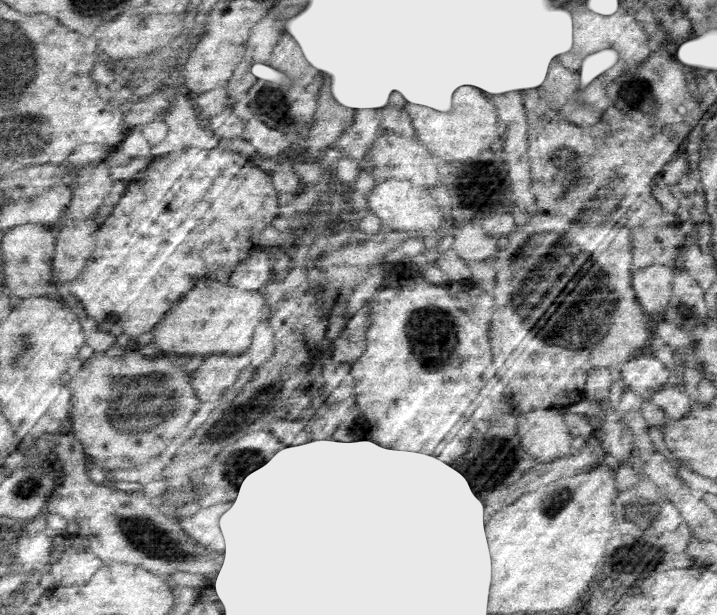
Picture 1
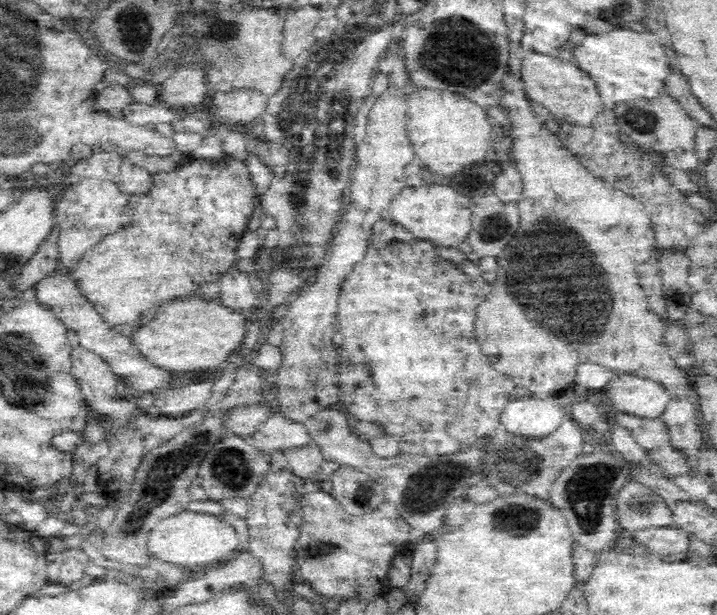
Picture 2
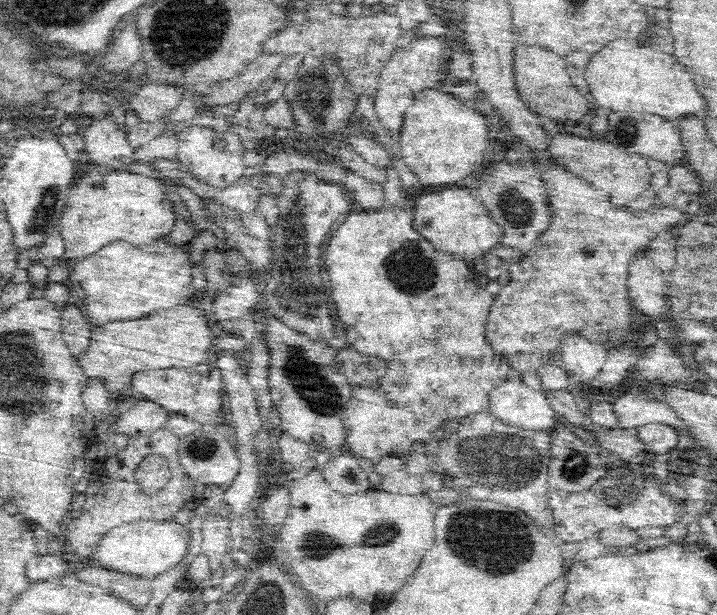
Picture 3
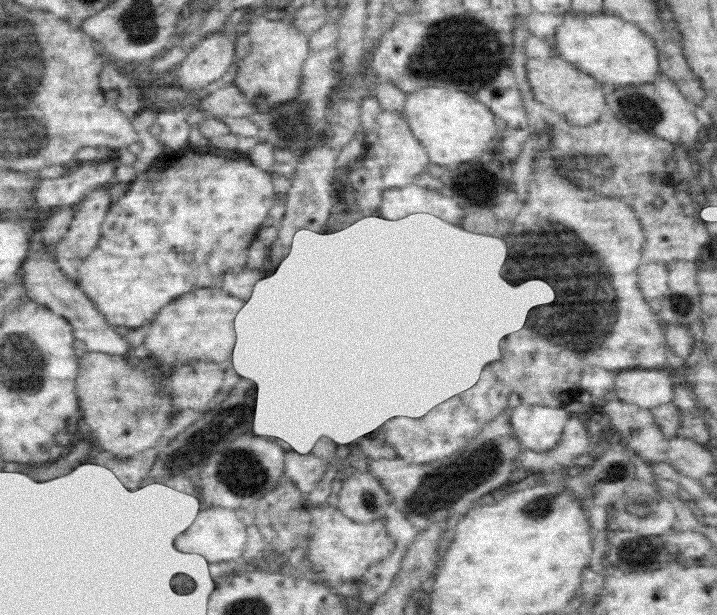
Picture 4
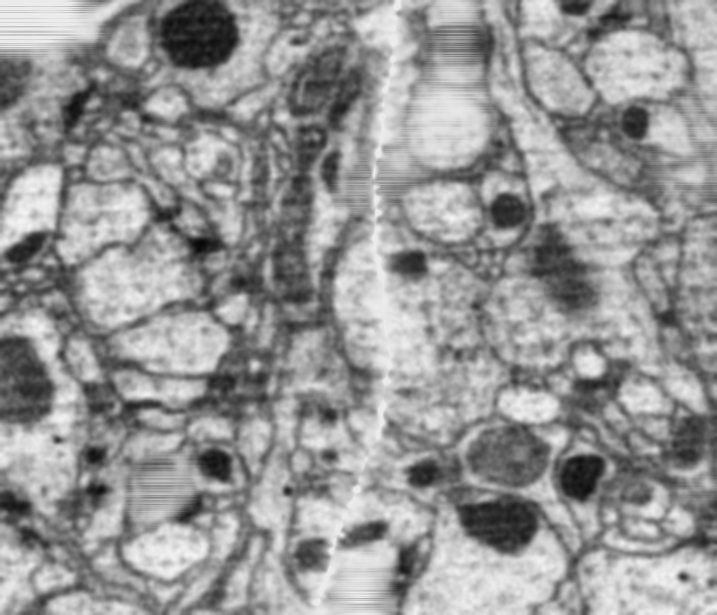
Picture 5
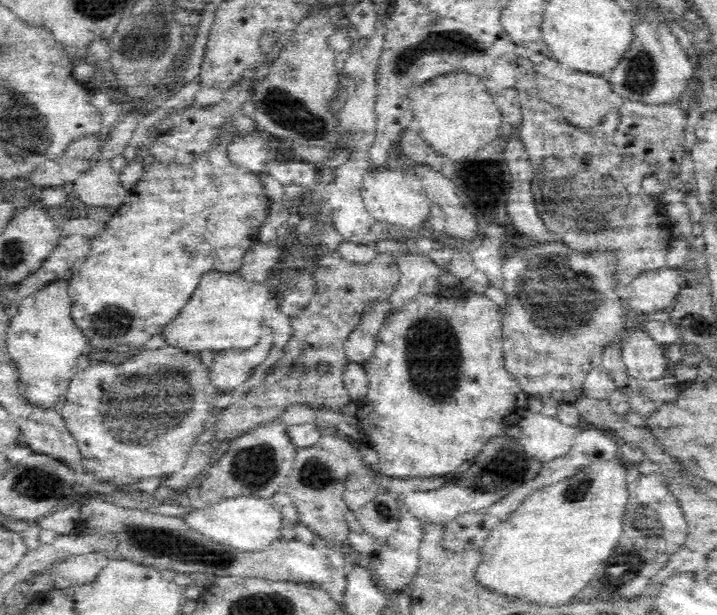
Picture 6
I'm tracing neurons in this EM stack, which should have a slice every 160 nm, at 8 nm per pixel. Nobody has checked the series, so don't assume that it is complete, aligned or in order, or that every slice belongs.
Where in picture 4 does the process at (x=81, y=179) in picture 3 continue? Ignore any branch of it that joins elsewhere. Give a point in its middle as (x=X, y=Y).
(x=85, y=232)

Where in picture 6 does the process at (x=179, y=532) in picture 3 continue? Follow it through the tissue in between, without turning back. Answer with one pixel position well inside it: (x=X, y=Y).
(x=246, y=523)

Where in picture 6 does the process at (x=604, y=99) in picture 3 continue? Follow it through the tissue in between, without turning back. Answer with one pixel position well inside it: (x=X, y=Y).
(x=588, y=33)

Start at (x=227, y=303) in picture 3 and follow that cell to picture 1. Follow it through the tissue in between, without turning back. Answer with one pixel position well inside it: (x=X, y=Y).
(x=257, y=271)

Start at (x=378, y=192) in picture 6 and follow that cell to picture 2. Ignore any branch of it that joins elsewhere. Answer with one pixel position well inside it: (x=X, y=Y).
(x=440, y=214)

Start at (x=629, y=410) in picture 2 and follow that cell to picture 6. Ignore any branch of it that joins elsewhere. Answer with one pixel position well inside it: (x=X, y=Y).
(x=644, y=359)

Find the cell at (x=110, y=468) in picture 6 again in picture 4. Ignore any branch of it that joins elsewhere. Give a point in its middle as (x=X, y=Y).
(x=126, y=411)

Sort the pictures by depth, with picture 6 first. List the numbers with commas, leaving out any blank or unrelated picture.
6, 1, 4, 2, 5, 3

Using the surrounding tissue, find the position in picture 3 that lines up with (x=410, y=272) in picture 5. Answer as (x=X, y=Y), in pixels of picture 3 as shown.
(x=410, y=279)

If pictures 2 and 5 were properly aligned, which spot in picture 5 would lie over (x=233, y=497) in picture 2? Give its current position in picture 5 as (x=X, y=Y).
(x=232, y=504)

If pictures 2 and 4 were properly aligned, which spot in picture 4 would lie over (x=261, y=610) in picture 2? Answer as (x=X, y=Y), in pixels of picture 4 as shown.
(x=261, y=610)

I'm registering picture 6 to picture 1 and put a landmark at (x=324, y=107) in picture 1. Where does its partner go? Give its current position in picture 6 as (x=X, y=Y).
(x=324, y=107)

